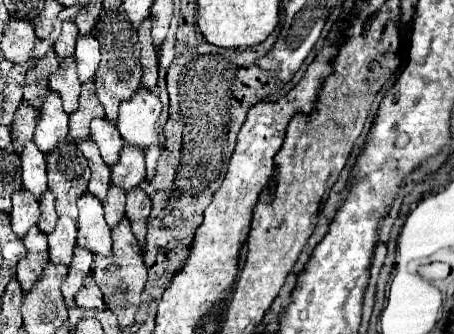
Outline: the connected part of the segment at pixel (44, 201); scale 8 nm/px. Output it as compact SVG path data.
M49 190L39 198L39 206L41 206L41 216L39 216L37 226L41 228L41 232L51 234L57 226L57 214L55 214L55 200Z

